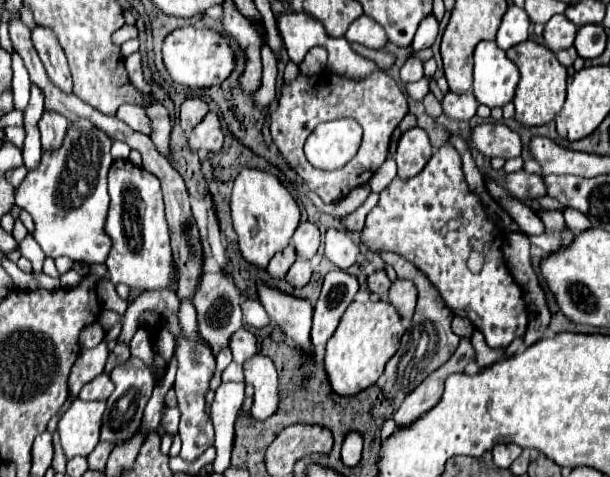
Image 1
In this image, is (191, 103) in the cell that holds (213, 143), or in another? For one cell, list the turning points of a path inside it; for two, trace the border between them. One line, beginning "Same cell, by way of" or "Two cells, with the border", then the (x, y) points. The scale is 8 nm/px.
Two cells, with the border (188, 135), (198, 124), (200, 124), (200, 122), (202, 122), (202, 120), (206, 117), (206, 114), (208, 114), (209, 111)

